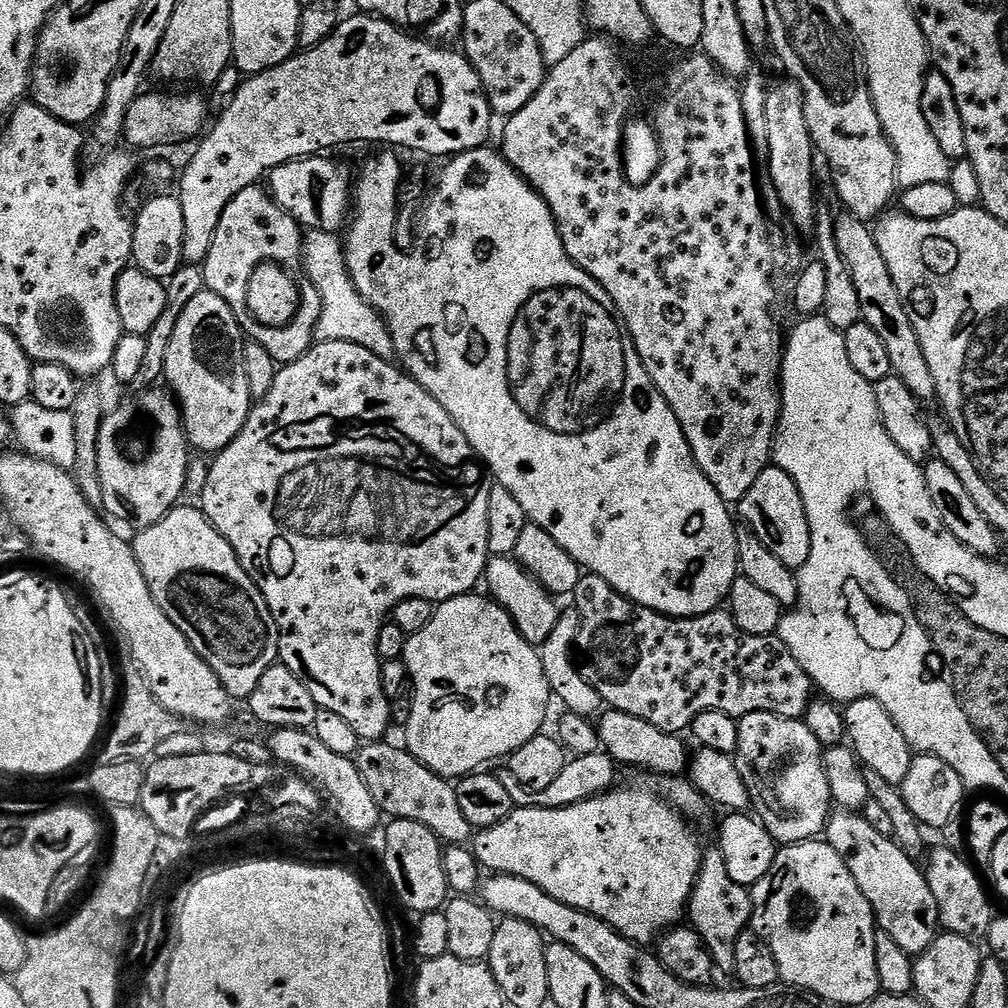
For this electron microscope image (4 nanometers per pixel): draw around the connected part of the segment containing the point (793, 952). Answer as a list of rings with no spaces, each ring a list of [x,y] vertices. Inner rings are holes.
[[[820,838],[781,847],[766,878],[752,885],[750,891],[751,931],[760,935],[770,946],[774,962],[778,962],[778,974],[783,983],[810,990],[833,1006],[866,1006],[878,995],[878,966],[874,966],[874,942],[878,931],[876,916],[870,902],[866,902],[866,894],[858,890],[858,882],[854,882],[854,874],[850,874],[838,850],[834,850]]]

